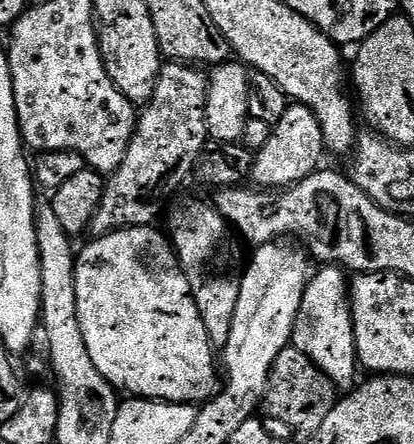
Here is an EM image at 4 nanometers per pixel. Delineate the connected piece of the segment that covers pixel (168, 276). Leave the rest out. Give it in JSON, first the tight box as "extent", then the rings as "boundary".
{"extent":[75,225,219,405],"boundary":[[[140,225],[139,227],[135,227],[134,229],[120,229],[119,231],[115,231],[114,233],[108,233],[107,235],[103,235],[102,237],[93,237],[90,240],[90,245],[86,247],[85,250],[78,252],[76,254],[77,258],[77,266],[75,267],[75,303],[77,304],[77,314],[79,315],[79,331],[83,331],[83,343],[87,343],[87,351],[91,355],[91,363],[95,363],[95,367],[99,367],[99,375],[103,375],[103,379],[107,379],[110,383],[113,384],[114,389],[118,391],[124,391],[126,389],[126,394],[132,395],[137,399],[148,399],[151,401],[174,401],[175,403],[179,403],[180,405],[197,405],[198,403],[202,403],[201,401],[205,401],[209,396],[212,395],[213,392],[216,394],[218,392],[217,389],[217,369],[219,373],[219,365],[213,362],[213,356],[215,356],[215,350],[213,348],[212,343],[209,341],[209,336],[207,335],[207,327],[203,327],[203,319],[199,315],[199,307],[195,307],[195,299],[191,295],[191,287],[187,283],[187,279],[183,275],[183,271],[181,270],[181,265],[177,261],[177,255],[173,251],[173,247],[168,236],[165,237],[161,233],[156,233],[156,228],[150,227],[148,225]]]}

